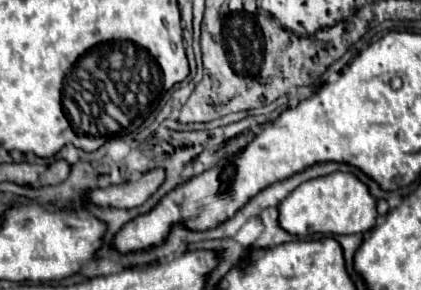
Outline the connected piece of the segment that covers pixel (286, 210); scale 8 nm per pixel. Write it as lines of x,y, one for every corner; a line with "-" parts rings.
333,172
315,180
309,180
295,188
279,204
279,224
289,234
309,236
309,234
359,234
369,232
377,220
377,200
369,194
367,184
363,184
351,172

